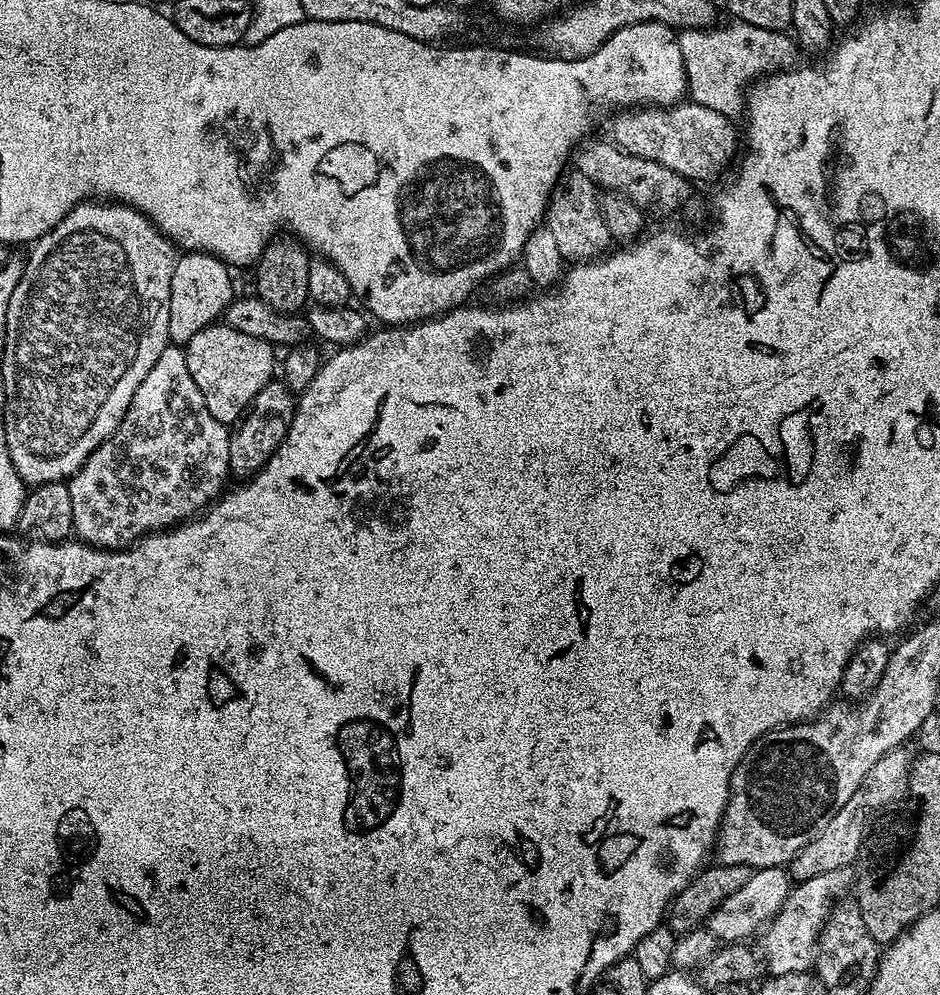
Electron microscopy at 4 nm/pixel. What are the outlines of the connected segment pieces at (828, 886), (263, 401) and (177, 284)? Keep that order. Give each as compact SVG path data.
M847 871L818 874L818 878L801 880L789 891L786 902L773 920L759 933L758 952L767 971L774 976L791 972L807 972L816 963L816 943L828 916L832 913L834 899L840 896L848 884Z
M273 378L258 394L254 394L251 402L244 407L244 413L231 425L228 437L230 438L230 462L228 471L233 477L247 478L255 476L262 465L276 453L282 438L286 438L288 427L296 413L294 394L284 385L283 379Z
M184 252L177 255L170 278L169 341L176 346L187 346L198 330L208 328L223 317L234 299L229 265L217 256L205 252Z

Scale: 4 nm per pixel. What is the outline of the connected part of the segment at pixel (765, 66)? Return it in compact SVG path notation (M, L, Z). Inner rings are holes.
M739 20L709 29L683 29L678 35L679 49L686 68L689 97L695 104L717 110L729 118L743 113L746 85L775 72L787 71L797 60L797 45L785 31L765 30Z

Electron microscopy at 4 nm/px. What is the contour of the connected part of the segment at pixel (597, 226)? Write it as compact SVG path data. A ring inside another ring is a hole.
M575 170L569 171L563 177L562 187L549 203L546 225L554 234L555 243L561 250L563 259L568 262L595 260L605 255L614 244L610 230L604 221L604 213L600 210L596 185L590 182L590 178Z

